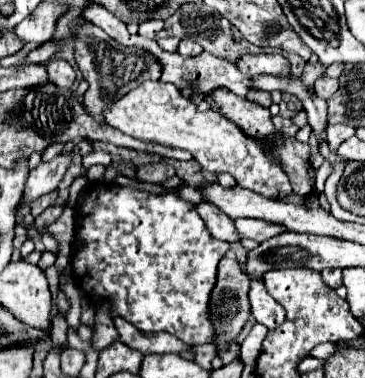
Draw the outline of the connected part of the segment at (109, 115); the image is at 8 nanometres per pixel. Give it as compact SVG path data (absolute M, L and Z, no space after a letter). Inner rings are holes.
M142 83L134 91L108 105L104 109L104 119L108 125L130 137L186 149L194 155L202 169L216 175L230 173L240 187L250 189L262 197L284 199L292 193L292 189L288 189L288 175L278 167L278 163L272 163L266 155L270 147L268 143L260 143L256 139L246 137L234 123L230 123L224 115L212 109L198 113L196 105L190 99L184 99L182 93L170 83Z

